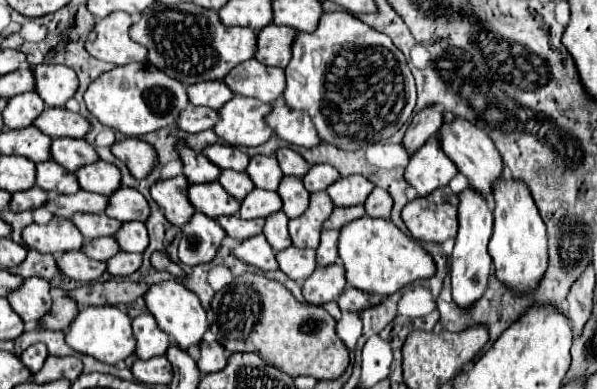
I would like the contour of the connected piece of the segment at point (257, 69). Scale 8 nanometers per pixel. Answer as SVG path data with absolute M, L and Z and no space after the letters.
M257 59L243 61L221 79L235 95L255 97L263 103L275 101L285 89L285 73L279 67L269 67Z

